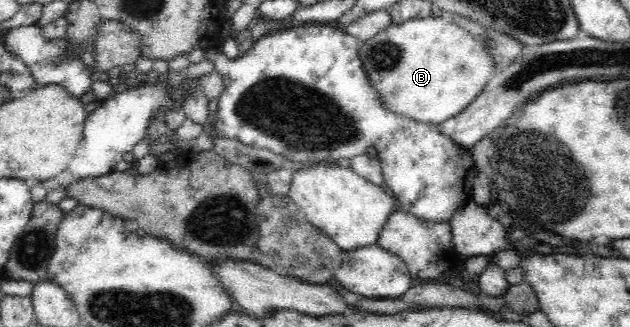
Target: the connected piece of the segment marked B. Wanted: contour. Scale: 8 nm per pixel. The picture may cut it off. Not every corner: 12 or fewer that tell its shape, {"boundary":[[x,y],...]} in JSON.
{"boundary":[[447,17],[395,23],[361,43],[391,112],[463,113],[493,57]]}

